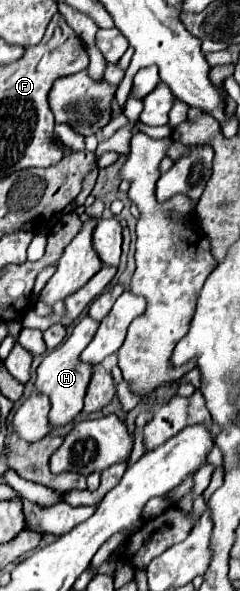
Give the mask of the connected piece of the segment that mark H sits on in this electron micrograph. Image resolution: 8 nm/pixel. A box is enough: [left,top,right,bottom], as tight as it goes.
[36,315,98,427]

